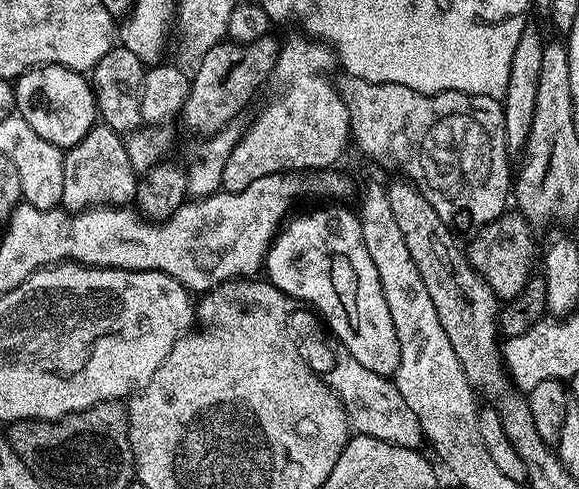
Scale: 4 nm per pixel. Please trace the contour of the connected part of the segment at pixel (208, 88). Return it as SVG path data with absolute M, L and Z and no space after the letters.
M270 35L255 43L238 45L222 43L200 54L197 74L192 74L189 83L189 98L185 101L183 118L200 135L212 135L230 128L233 120L249 105L249 100L257 93L261 84L273 76L273 64L277 62L277 52L281 41Z

